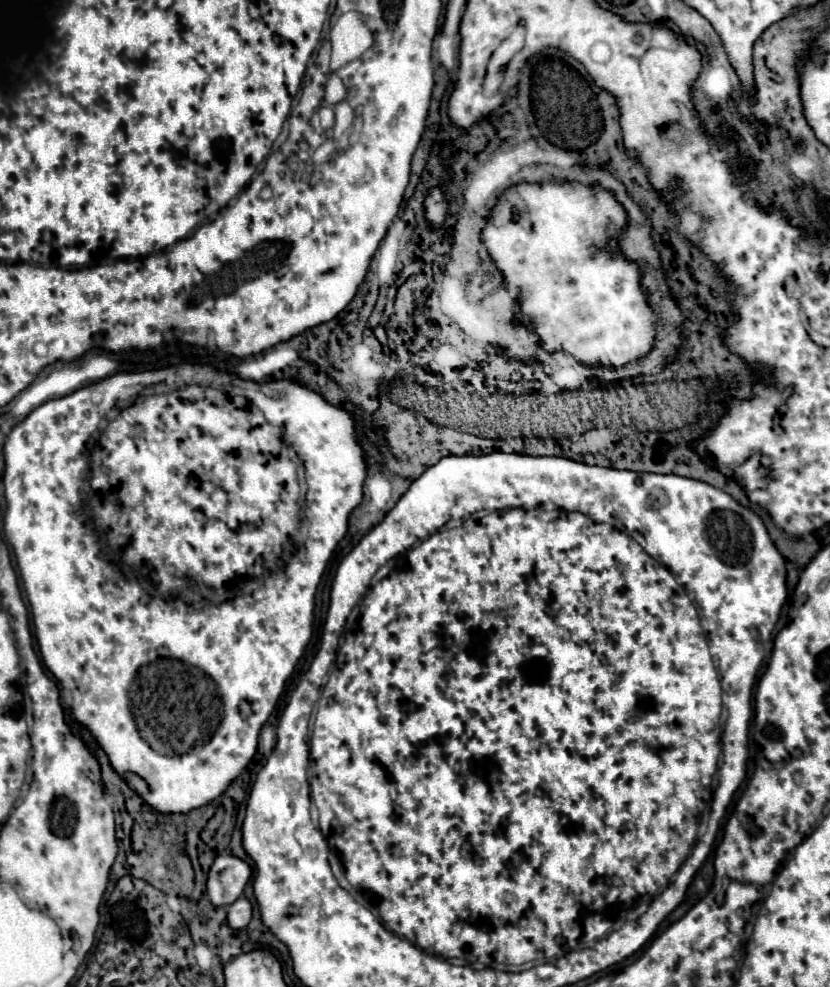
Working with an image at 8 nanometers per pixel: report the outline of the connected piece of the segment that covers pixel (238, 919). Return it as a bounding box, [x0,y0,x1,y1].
[226,896,252,930]

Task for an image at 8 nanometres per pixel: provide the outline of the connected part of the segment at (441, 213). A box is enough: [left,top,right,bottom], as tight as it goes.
[424,188,448,228]

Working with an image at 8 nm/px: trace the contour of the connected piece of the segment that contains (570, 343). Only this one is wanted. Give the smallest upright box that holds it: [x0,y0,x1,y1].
[480,180,658,368]

